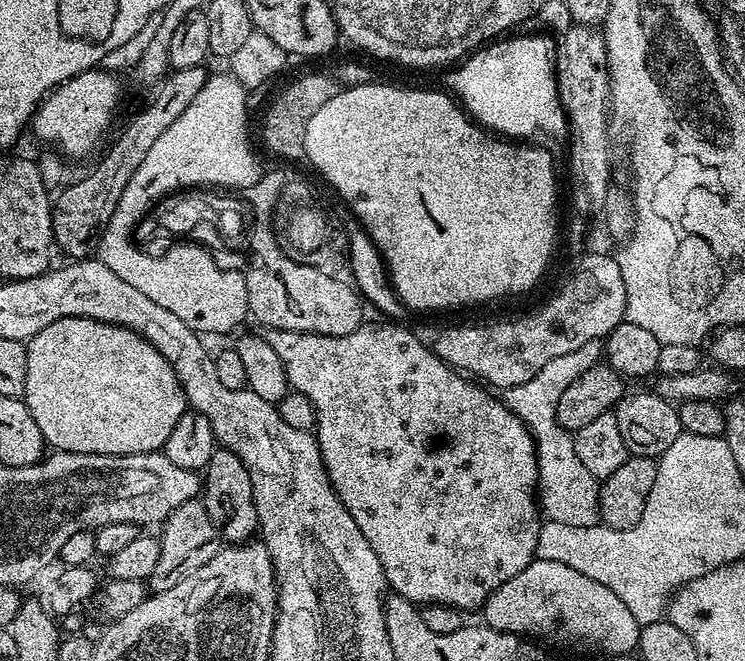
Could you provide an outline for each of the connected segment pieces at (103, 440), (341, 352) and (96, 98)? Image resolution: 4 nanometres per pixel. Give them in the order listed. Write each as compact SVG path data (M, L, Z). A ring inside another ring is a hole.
M62 318L58 322L50 322L46 330L42 330L37 336L27 341L28 361L26 362L26 386L24 387L23 402L30 410L34 422L38 422L38 430L42 430L42 438L49 449L57 452L77 452L78 454L98 454L99 456L129 456L130 454L142 454L143 452L158 452L163 449L166 438L170 438L170 430L178 426L178 418L186 411L184 391L166 358L145 336L140 336L134 330L123 328L117 324L98 322L90 318Z
M384 322L388 324L371 324L365 323L358 330L354 330L350 334L342 334L341 336L327 336L326 334L314 334L313 332L295 332L294 330L282 330L281 328L269 328L263 333L264 340L270 342L270 346L274 346L274 354L278 354L278 358L282 358L282 366L286 370L286 378L289 385L295 391L306 394L306 398L310 398L310 402L316 411L316 427L314 435L320 453L322 454L322 462L326 474L330 478L330 482L334 486L334 490L338 494L338 498L342 502L342 506L346 506L346 510L350 510L350 518L354 518L354 522L358 522L358 530L362 530L362 538L366 538L366 542L370 542L370 550L374 550L374 554L378 554L378 562L382 562L382 570L387 587L391 589L395 595L406 598L411 604L423 606L425 604L446 604L454 606L461 610L469 610L468 608L483 609L486 601L490 598L490 594L494 594L494 590L498 590L498 586L502 586L506 582L510 582L510 578L514 578L514 574L522 574L522 570L526 570L526 566L530 566L530 562L536 559L536 547L538 546L538 530L542 523L542 512L538 507L538 458L536 457L536 443L530 434L527 426L521 422L515 414L504 403L503 399L491 396L493 393L487 387L481 386L479 383L471 384L467 375L461 374L457 369L447 365L443 360L436 357L435 351L431 347L428 348L415 336L412 332L407 332L404 328L399 328L399 323Z
M92 66L88 71L65 80L36 105L30 121L30 132L42 143L48 144L44 146L55 149L61 157L90 155L112 124L120 100L120 78L103 67Z

